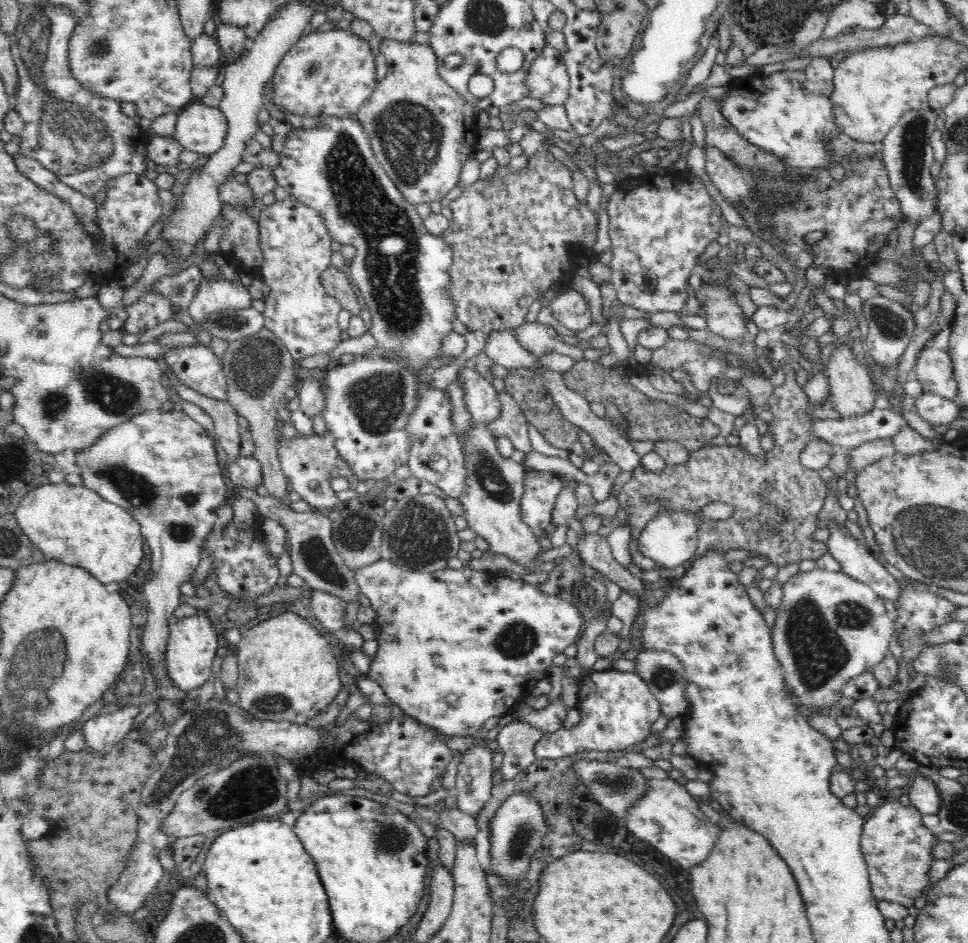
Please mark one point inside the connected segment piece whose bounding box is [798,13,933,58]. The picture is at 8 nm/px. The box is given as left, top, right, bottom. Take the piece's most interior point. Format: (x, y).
(899, 28)

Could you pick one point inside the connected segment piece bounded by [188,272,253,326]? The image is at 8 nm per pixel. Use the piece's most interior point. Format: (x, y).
(221, 294)

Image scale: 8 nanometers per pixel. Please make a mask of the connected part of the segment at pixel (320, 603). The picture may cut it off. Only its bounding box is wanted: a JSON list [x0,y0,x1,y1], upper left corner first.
[311,590,348,632]

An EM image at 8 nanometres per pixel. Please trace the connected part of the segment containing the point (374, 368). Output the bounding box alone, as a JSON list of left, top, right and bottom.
[323,354,418,482]

